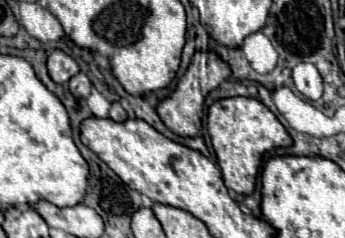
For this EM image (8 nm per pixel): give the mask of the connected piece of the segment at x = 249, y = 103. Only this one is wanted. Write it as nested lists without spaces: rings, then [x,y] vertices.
[[[235,96],[221,98],[209,106],[207,132],[217,154],[217,164],[223,174],[223,182],[237,194],[251,194],[257,180],[257,170],[265,152],[275,146],[289,146],[289,134],[277,116],[255,98]]]

